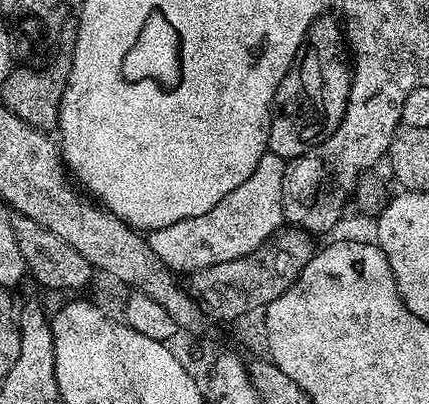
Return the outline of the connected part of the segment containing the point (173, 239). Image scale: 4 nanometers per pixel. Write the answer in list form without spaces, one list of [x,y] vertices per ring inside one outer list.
[[[269,152],[263,154],[260,164],[256,164],[256,172],[252,172],[252,176],[248,176],[240,188],[232,188],[232,192],[228,192],[228,196],[224,196],[216,208],[200,216],[168,224],[168,228],[149,231],[148,241],[152,252],[156,252],[164,263],[195,262],[193,265],[198,268],[248,256],[248,252],[260,248],[260,244],[277,234],[283,225],[282,189],[287,165],[285,158]]]

